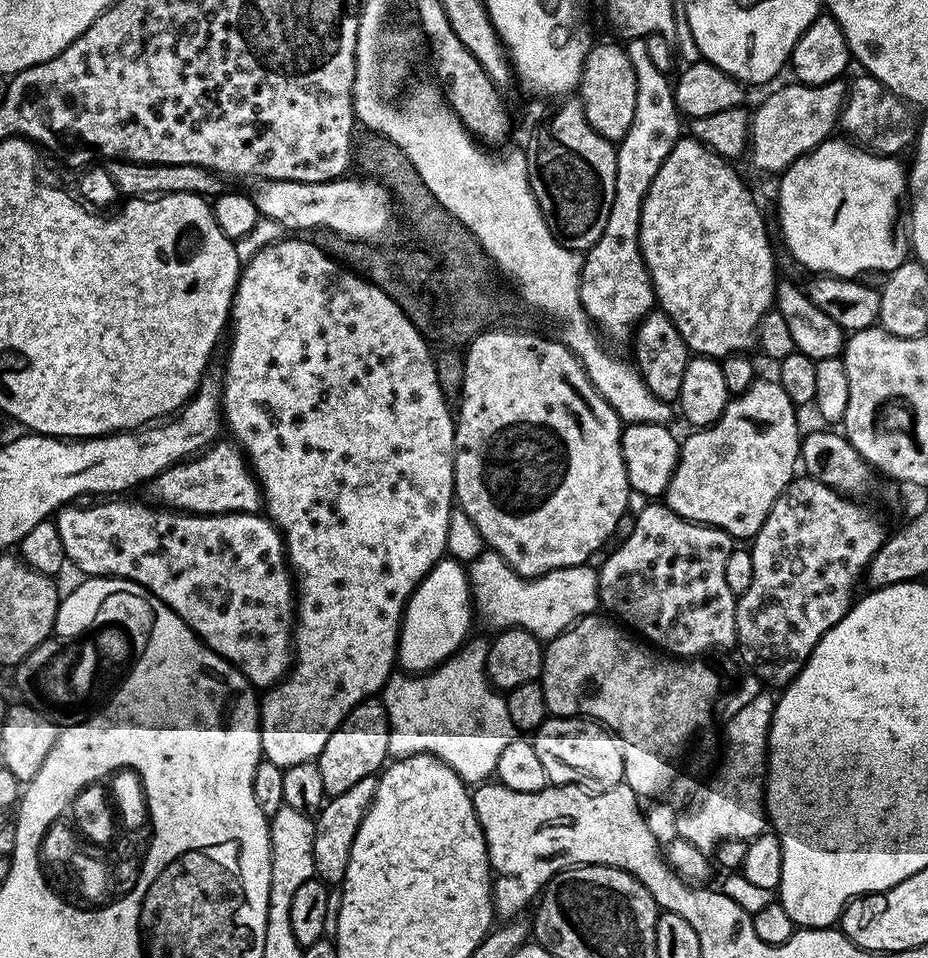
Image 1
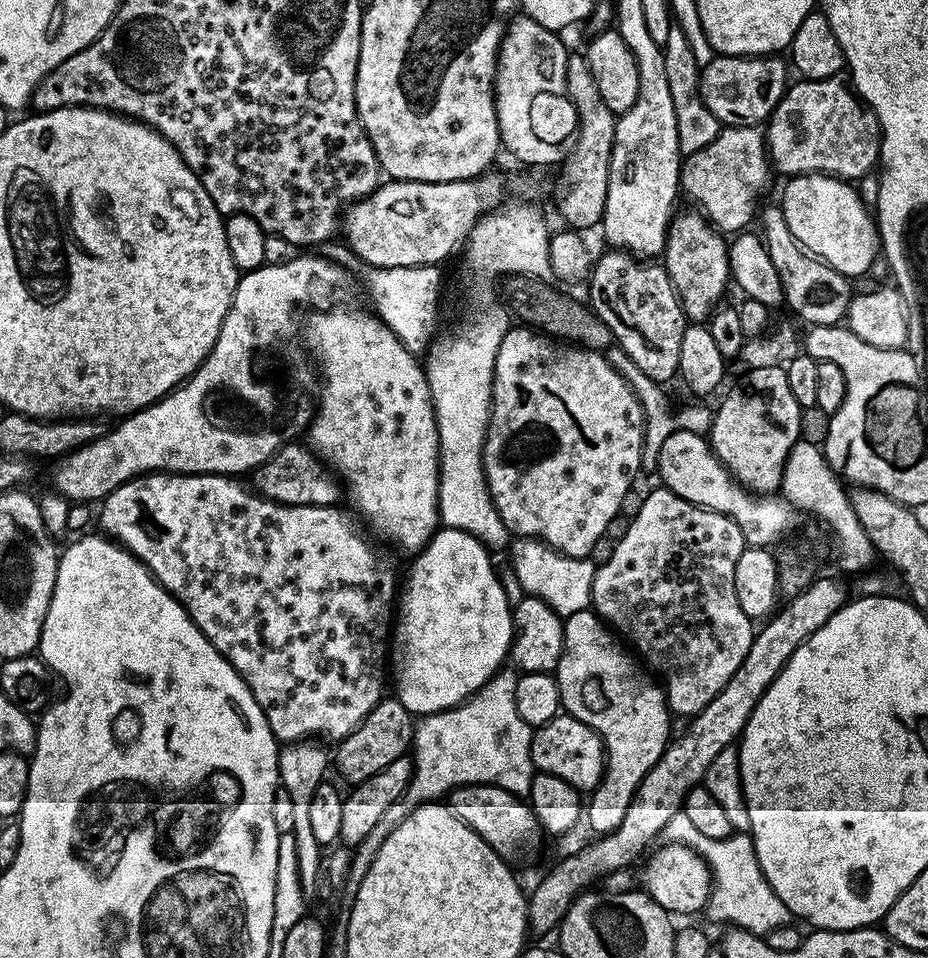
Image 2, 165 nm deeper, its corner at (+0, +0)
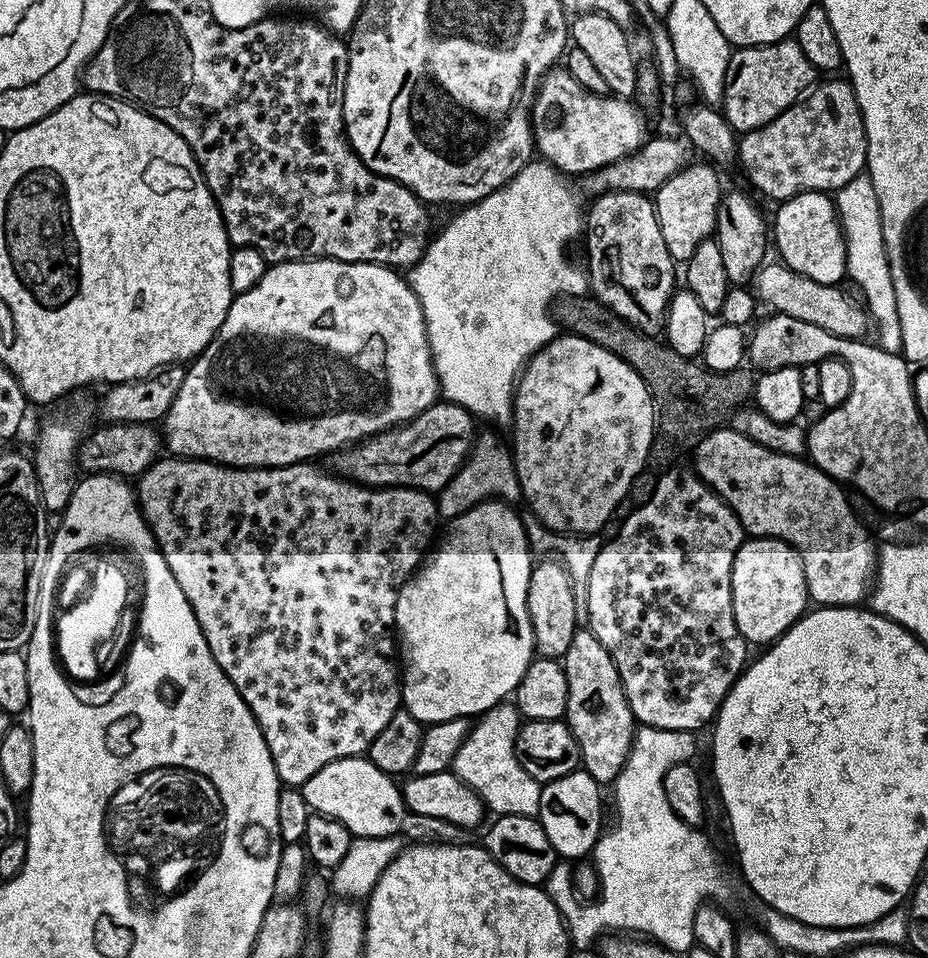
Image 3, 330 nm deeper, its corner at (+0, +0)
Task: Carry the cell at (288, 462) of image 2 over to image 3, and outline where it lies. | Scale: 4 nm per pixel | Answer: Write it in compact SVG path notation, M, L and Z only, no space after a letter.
M440 398L407 424L388 428L377 436L331 453L331 471L373 490L416 488L420 492L439 494L468 460L478 435L475 423L472 413Z

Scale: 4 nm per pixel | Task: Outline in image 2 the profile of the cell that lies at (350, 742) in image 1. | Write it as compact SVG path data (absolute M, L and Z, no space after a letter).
M381 698L374 706L374 710L370 710L370 714L366 714L366 718L362 723L354 729L345 740L339 741L334 748L334 768L340 771L340 776L344 780L349 780L349 785L355 786L361 784L366 778L371 778L373 774L378 774L378 770L383 770L385 766L390 766L390 762L394 762L398 758L402 758L412 747L412 733L414 731L413 713L406 710L406 706L402 706L402 702L395 698Z

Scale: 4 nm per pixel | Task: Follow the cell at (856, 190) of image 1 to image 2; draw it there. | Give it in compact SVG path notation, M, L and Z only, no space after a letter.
M806 172L803 176L794 176L787 181L784 188L782 207L784 217L792 231L792 237L801 248L812 253L818 260L825 260L831 268L838 270L849 278L857 278L872 268L876 252L881 251L878 225L870 211L869 205L860 197L859 191L849 181L838 176L825 176L822 172Z

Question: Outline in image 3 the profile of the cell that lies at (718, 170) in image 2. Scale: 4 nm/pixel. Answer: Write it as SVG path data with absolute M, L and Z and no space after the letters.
M689 163L654 194L662 239L666 242L666 250L670 250L672 259L677 262L688 260L690 254L694 254L698 242L709 239L716 231L716 215L722 199L720 176L711 163L700 163L702 164Z

